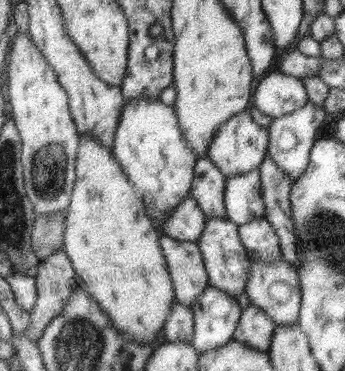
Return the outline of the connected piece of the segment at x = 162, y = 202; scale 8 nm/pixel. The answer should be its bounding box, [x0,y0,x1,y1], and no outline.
[113,95,198,236]

